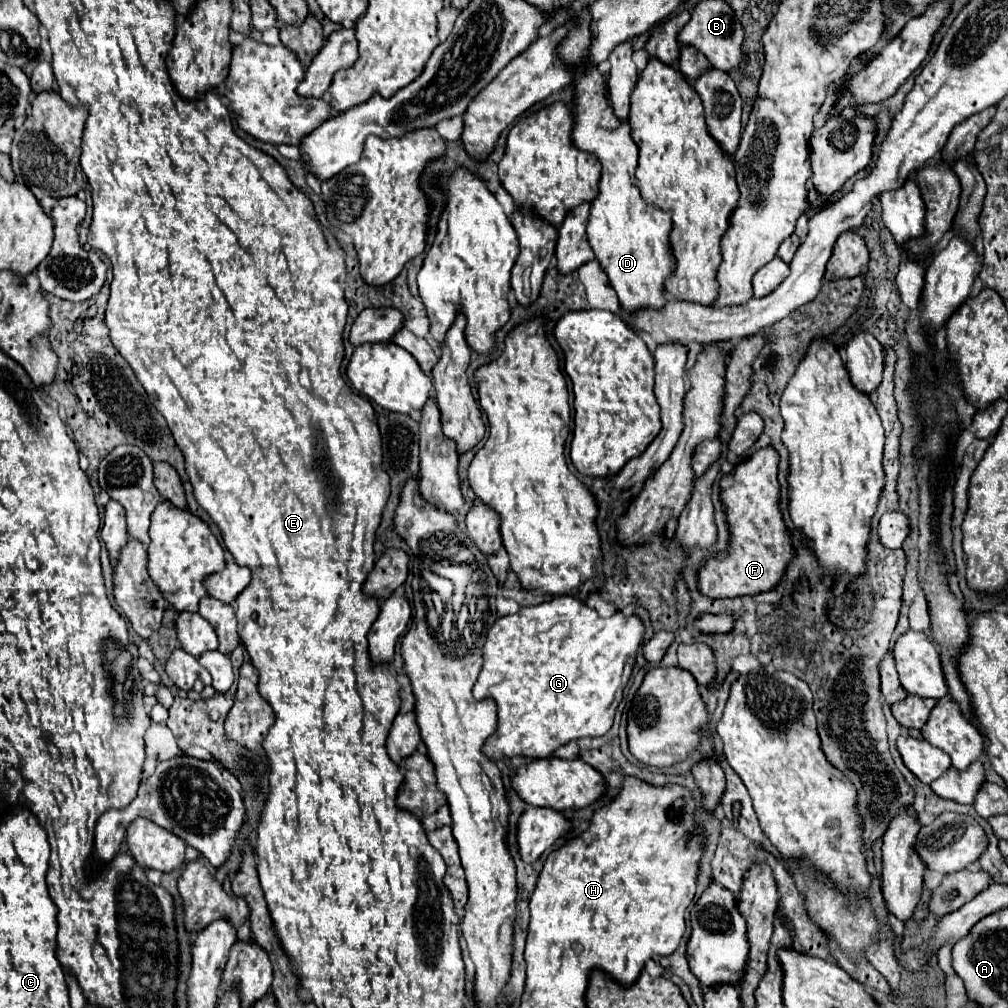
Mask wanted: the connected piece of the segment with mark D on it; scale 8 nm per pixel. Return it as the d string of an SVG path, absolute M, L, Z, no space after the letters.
M621 43L617 45L615 51L611 51L609 55L609 63L611 63L611 71L609 71L609 99L605 95L605 81L601 77L601 73L597 71L597 67L591 67L583 73L583 77L575 79L577 85L577 103L575 103L575 129L573 129L573 143L583 149L583 151L591 151L599 157L601 161L601 181L599 181L599 195L593 199L591 203L591 217L589 217L589 225L587 225L587 237L589 243L595 251L595 259L601 263L603 271L609 277L611 287L617 291L619 303L625 311L629 313L637 313L643 309L653 309L659 311L665 303L665 289L663 285L667 283L667 277L671 277L671 273L675 271L675 257L671 253L671 213L655 209L651 205L647 205L641 199L639 189L635 187L635 169L637 169L637 157L639 157L639 149L631 139L631 127L627 123L629 119L629 95L637 83L637 67L631 59L631 45Z

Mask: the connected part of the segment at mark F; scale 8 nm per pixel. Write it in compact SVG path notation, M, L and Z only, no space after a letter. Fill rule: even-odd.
M771 447L757 449L747 461L739 463L733 473L721 479L721 501L727 509L727 521L731 527L731 549L729 553L713 555L699 569L699 591L713 599L757 595L775 589L787 561L795 555L793 537L785 527L779 495L781 485L777 479L779 453Z

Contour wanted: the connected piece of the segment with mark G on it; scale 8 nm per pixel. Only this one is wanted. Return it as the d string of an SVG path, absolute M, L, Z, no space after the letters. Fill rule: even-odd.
M557 595L535 607L523 607L515 615L505 615L495 621L487 633L483 647L485 663L473 687L475 699L493 697L497 701L499 725L483 745L489 759L503 755L527 755L533 759L549 757L559 745L581 737L601 737L611 725L615 711L623 699L623 689L631 677L635 657L643 645L645 625L637 615L599 617L585 601L571 595Z

